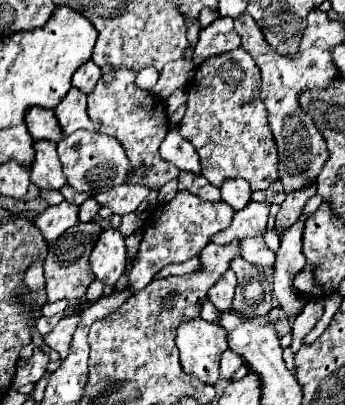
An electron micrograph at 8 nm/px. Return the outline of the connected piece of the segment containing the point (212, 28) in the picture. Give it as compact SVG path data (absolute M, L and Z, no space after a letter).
M217 18L199 34L199 44L193 52L193 64L199 66L207 56L223 54L239 48L239 34L233 28L233 18Z

